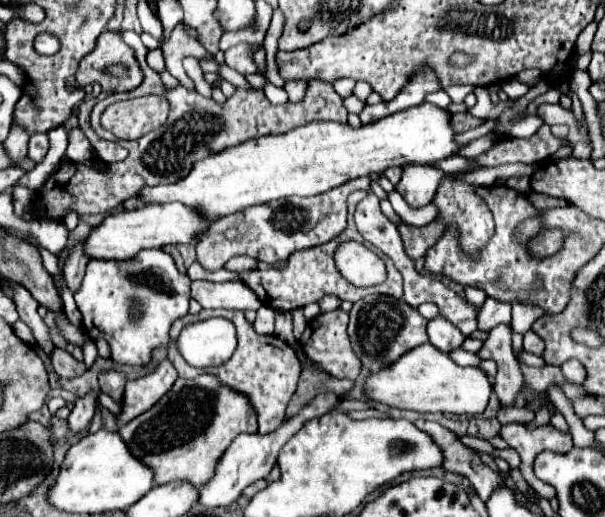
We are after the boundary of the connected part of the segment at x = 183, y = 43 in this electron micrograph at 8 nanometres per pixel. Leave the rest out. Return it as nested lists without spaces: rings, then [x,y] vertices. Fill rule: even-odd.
[[[178,24],[172,30],[172,36],[168,40],[162,40],[162,52],[164,52],[164,58],[166,58],[168,72],[178,80],[182,80],[186,76],[186,72],[182,68],[184,56],[194,56],[198,60],[214,60],[213,55],[202,48],[194,38],[188,36],[188,32],[184,30],[182,24]]]

